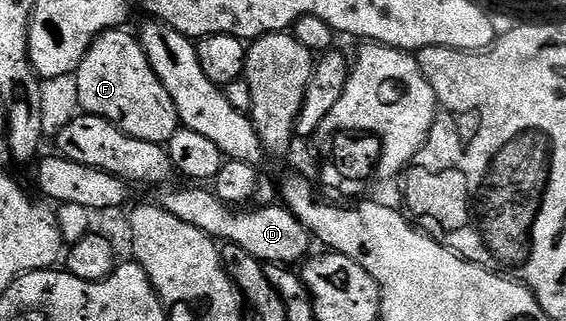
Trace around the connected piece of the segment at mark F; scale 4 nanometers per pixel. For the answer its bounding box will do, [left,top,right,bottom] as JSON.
[76,28,179,144]

